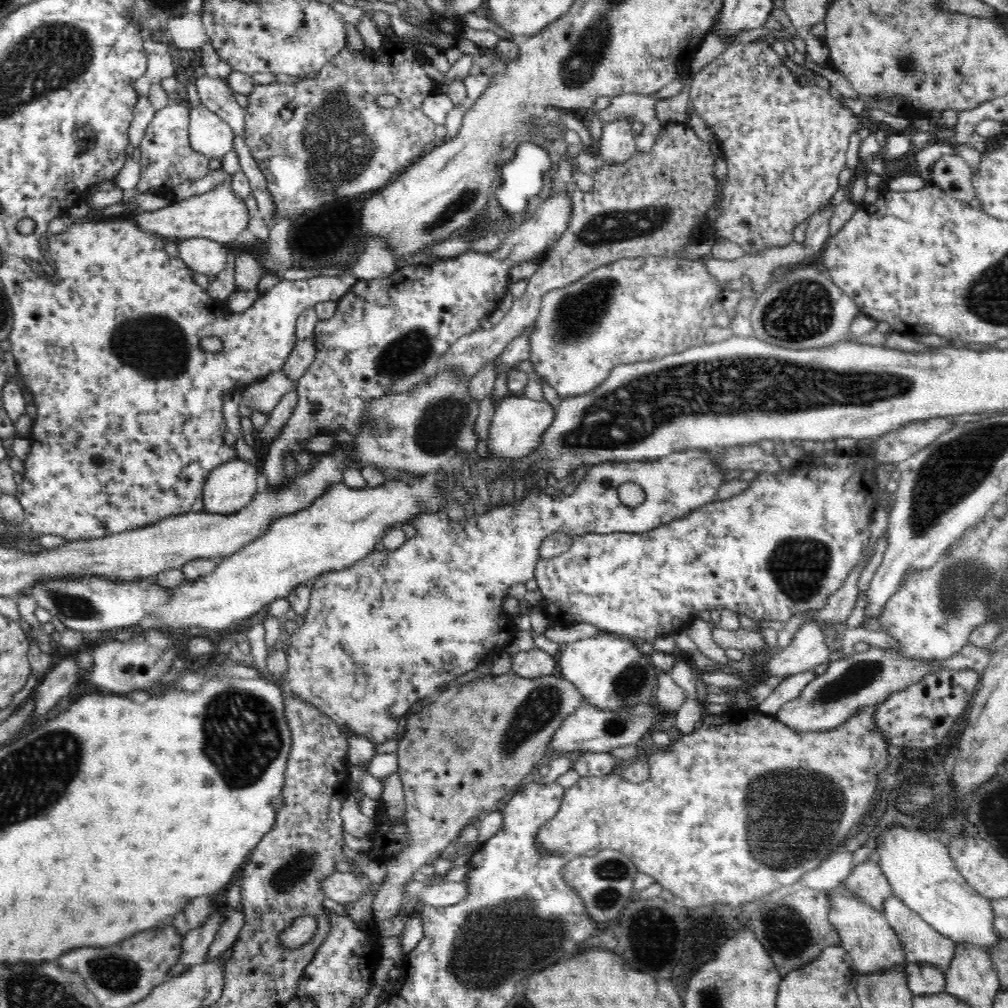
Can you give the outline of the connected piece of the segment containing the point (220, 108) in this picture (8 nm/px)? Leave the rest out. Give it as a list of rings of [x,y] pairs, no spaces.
[[[210,72],[198,78],[195,85],[202,105],[228,123],[244,139],[244,110],[236,101],[227,80]]]

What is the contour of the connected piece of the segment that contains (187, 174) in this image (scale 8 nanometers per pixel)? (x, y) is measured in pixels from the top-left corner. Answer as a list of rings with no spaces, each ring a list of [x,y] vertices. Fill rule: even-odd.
[[[183,99],[170,102],[156,112],[139,144],[142,159],[141,178],[135,188],[138,192],[161,194],[166,190],[172,190],[178,184],[202,179],[209,174],[210,159],[190,147],[190,112],[190,107]]]

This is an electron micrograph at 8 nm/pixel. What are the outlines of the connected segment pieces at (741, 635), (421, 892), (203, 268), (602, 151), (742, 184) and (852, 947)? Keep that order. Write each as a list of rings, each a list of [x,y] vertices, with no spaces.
[[[716,626],[712,630],[712,639],[725,650],[738,649],[744,651],[746,649],[759,652],[767,648],[759,628],[726,630]]]
[[[416,880],[406,882],[404,895],[417,897],[420,903],[443,909],[447,906],[458,904],[470,893],[470,886],[466,880],[442,881],[439,884],[425,887],[422,882]]]
[[[187,238],[177,246],[179,258],[193,272],[208,276],[220,274],[228,264],[228,248],[225,243],[219,243],[208,238]]]
[[[618,119],[603,123],[599,139],[597,162],[602,166],[626,164],[636,151],[636,134],[640,127],[635,120]]]
[[[764,41],[759,42],[736,42],[713,62],[710,62],[706,67],[698,72],[691,85],[688,86],[690,107],[696,112],[702,120],[712,129],[714,134],[714,146],[724,154],[724,159],[728,164],[728,172],[726,177],[721,181],[721,189],[719,194],[719,205],[717,206],[717,217],[712,222],[712,228],[716,229],[717,238],[721,236],[724,240],[739,244],[742,250],[748,254],[756,254],[762,252],[764,248],[774,248],[774,246],[788,246],[794,240],[794,228],[810,219],[812,215],[820,208],[822,203],[830,200],[836,190],[838,190],[838,177],[840,172],[846,165],[846,150],[850,142],[850,136],[861,129],[860,119],[854,116],[852,111],[841,106],[836,98],[832,98],[826,89],[818,87],[818,85],[800,86],[796,77],[791,74],[791,71],[786,67],[784,58],[778,56]]]
[[[843,883],[826,892],[829,899],[828,922],[840,935],[841,946],[852,957],[856,971],[861,974],[872,974],[882,971],[888,966],[906,966],[904,947],[894,929],[890,928],[884,914],[874,910],[868,903],[862,902],[855,894],[851,894]]]

